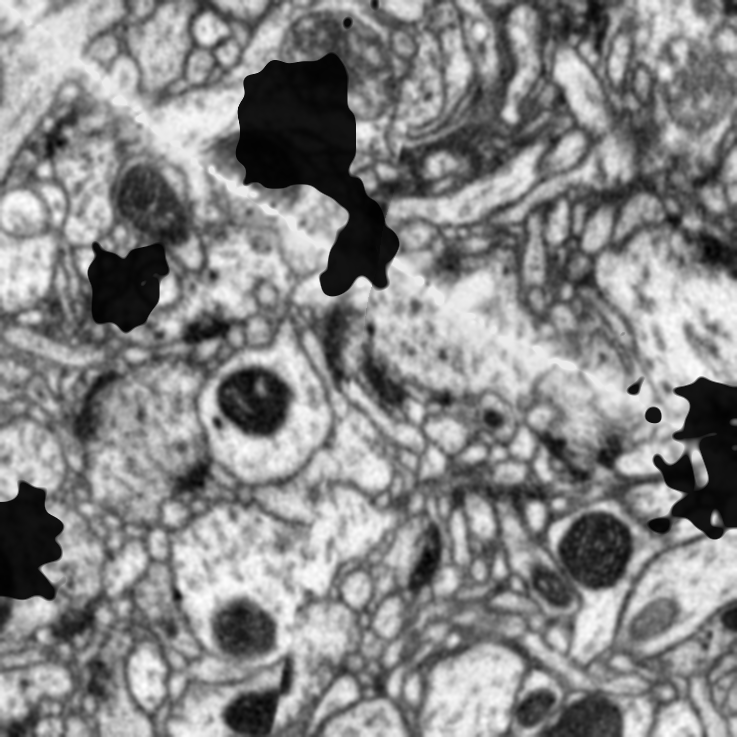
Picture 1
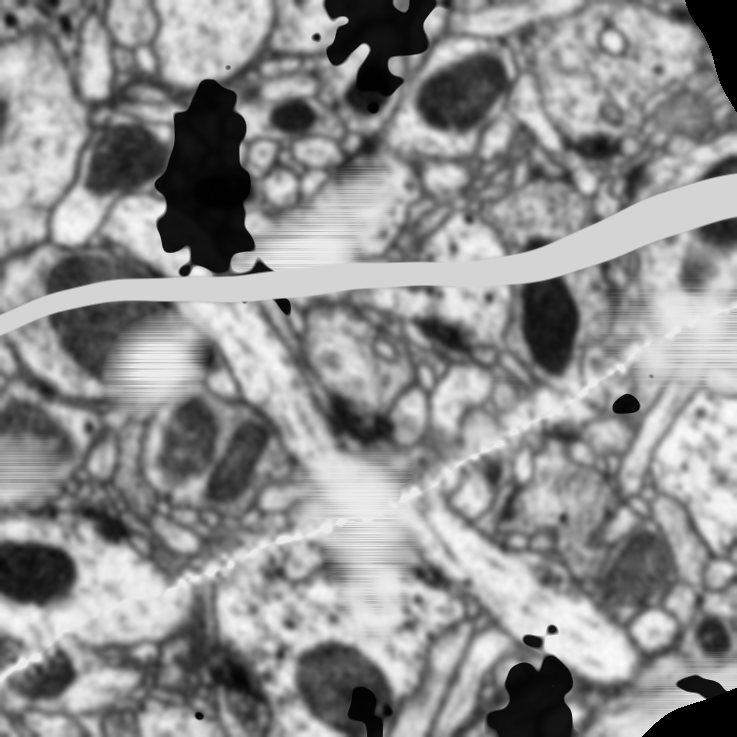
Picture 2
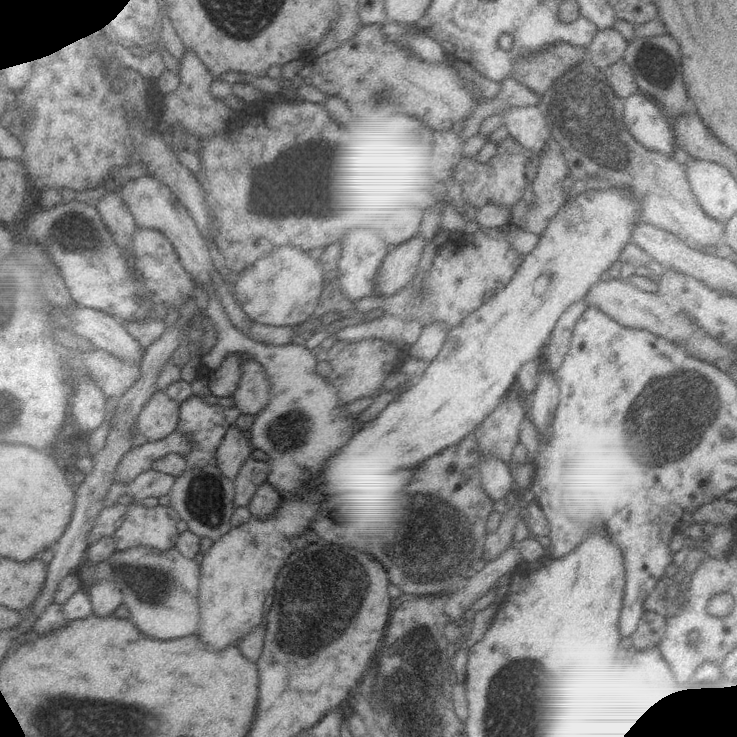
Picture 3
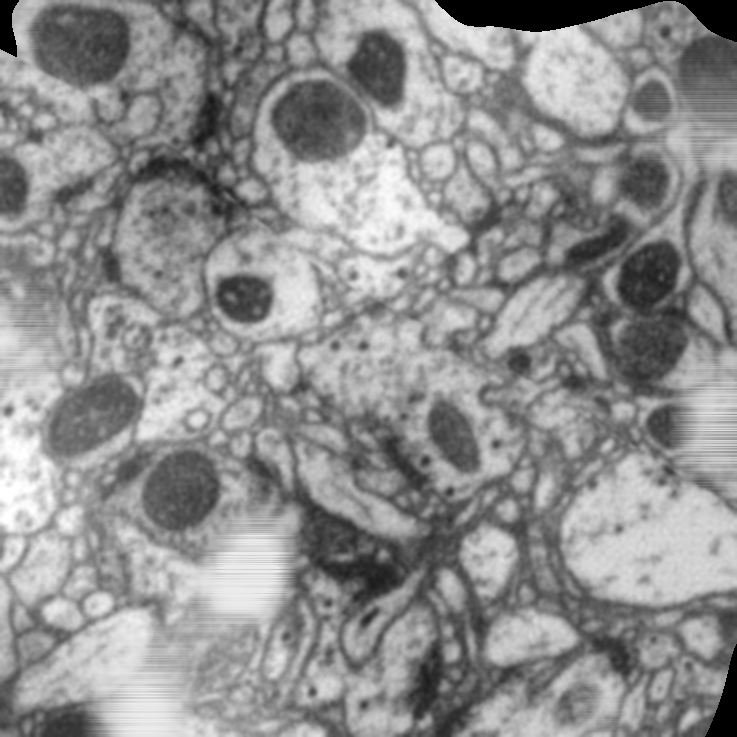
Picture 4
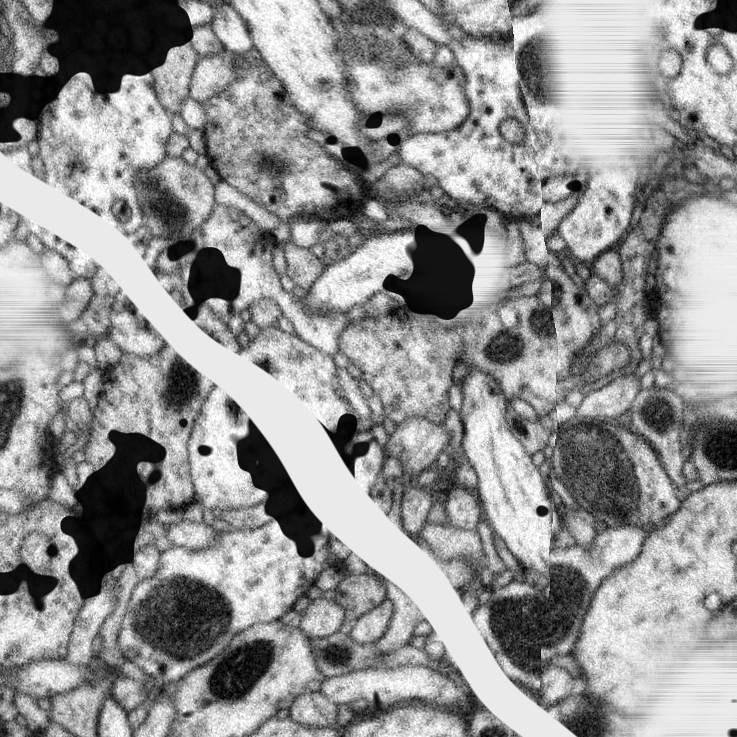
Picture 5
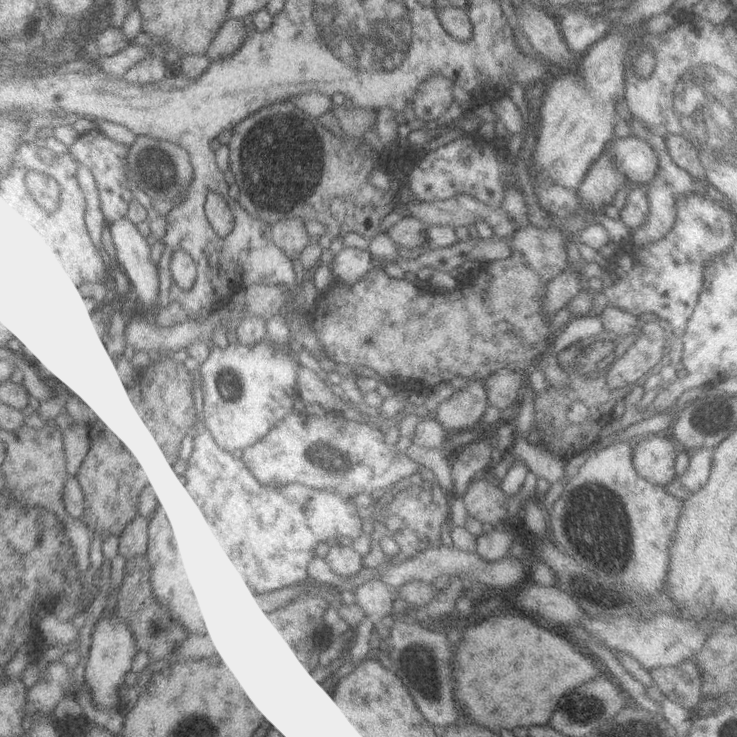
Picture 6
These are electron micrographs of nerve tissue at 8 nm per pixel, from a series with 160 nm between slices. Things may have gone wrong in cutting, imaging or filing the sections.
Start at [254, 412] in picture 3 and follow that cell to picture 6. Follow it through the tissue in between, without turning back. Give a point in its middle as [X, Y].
[461, 412]

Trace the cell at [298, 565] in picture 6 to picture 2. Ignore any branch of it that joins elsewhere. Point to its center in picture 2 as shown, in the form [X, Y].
[460, 86]

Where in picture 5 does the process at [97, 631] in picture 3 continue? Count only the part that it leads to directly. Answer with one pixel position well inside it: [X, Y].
[648, 617]

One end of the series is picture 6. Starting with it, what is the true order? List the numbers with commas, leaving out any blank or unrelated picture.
6, 1, 4, 5, 2, 3

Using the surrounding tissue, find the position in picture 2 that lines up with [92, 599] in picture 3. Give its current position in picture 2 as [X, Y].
[115, 95]

